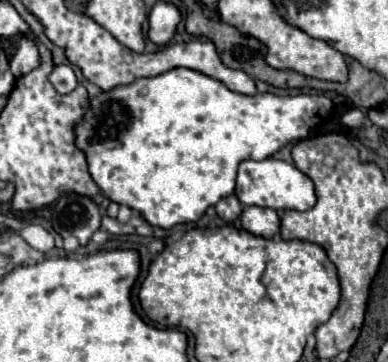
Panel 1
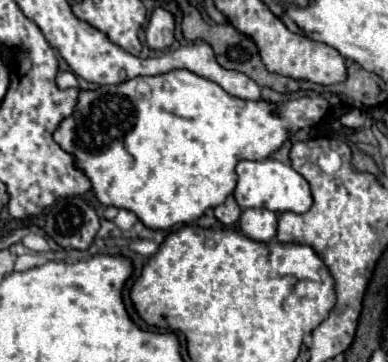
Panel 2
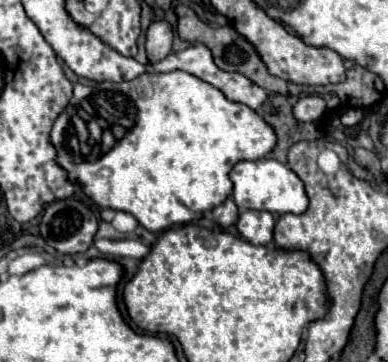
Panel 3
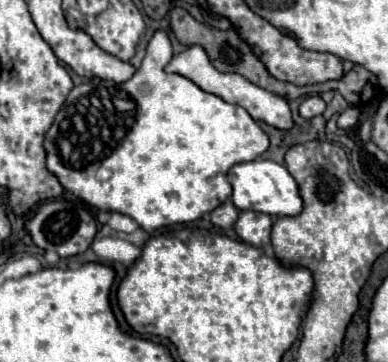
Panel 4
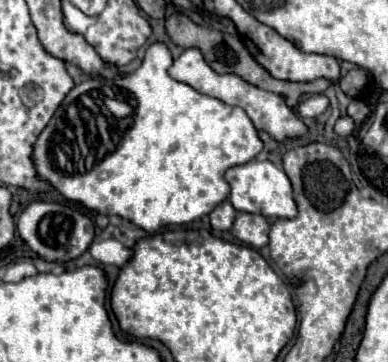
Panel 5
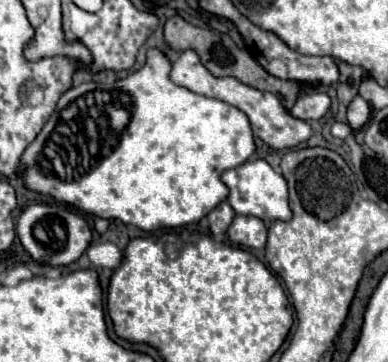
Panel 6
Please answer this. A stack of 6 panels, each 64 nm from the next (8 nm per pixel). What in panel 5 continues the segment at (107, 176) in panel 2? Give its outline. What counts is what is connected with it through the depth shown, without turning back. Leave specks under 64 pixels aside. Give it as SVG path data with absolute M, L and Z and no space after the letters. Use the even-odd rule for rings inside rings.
M156 42L146 50L144 62L136 72L132 72L128 76L122 76L122 78L116 78L116 80L86 80L86 82L74 86L66 94L66 98L62 100L62 104L54 112L52 120L42 130L42 134L38 136L38 140L32 148L32 164L36 168L36 176L40 180L48 182L66 200L80 202L84 208L106 214L106 216L120 216L124 220L130 220L132 224L136 224L138 228L142 228L150 234L168 226L168 224L188 224L192 220L198 220L198 218L210 214L230 194L230 186L224 180L224 172L232 166L238 166L238 164L244 164L244 162L252 160L262 150L262 142L258 140L258 132L252 126L252 120L248 118L248 114L242 108L228 106L222 100L216 100L212 96L204 96L204 94L196 92L194 88L190 88L188 84L182 84L182 82L176 82L174 78L170 78L168 68L170 68L172 62L172 54L169 48L163 43ZM312 94L298 104L298 114L302 118L316 118L328 108L328 98L324 94Z

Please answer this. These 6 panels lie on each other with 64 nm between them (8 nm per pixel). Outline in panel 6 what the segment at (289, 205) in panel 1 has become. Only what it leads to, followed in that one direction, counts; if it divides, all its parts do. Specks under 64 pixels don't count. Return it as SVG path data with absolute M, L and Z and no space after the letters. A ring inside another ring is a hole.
M248 160L244 164L240 164L238 168L226 170L222 174L222 182L230 188L228 194L228 202L234 208L236 214L242 216L256 216L264 222L270 220L290 220L292 218L292 210L288 208L288 186L282 174L274 172L272 166L266 160Z

